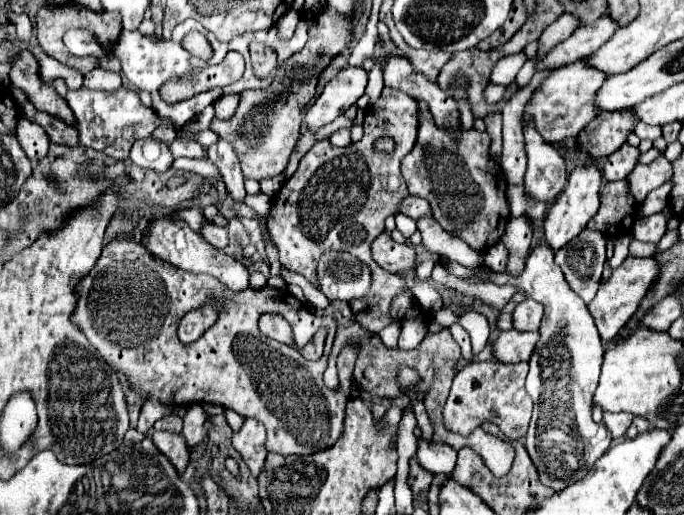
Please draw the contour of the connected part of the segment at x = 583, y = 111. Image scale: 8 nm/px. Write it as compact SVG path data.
M570 63L554 71L532 95L524 109L524 121L534 119L536 129L548 143L562 143L568 137L576 137L596 115L594 115L594 95L598 87L602 87L608 75L602 71L594 71L594 67L586 67L586 63Z

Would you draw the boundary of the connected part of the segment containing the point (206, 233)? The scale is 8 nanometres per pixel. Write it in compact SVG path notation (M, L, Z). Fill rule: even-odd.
M204 221L200 235L202 235L210 245L214 245L216 249L224 249L224 247L228 245L228 233L226 233L226 229L224 229L224 227L218 227L218 225L214 225L214 223L206 223L206 221Z

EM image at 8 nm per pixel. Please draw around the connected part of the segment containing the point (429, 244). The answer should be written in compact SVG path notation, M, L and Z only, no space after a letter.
M418 219L418 231L422 233L422 245L440 257L448 257L452 261L458 261L464 267L480 267L482 265L482 255L478 251L470 249L468 243L462 243L458 235L450 235L448 231L442 231L438 227L436 219Z

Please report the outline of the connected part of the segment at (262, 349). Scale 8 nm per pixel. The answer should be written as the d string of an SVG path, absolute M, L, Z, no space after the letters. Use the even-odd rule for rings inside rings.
M118 235L112 239L104 251L100 253L96 265L90 275L80 279L76 285L76 309L72 315L72 323L90 337L90 345L98 351L98 355L114 369L120 371L130 389L144 399L156 399L162 405L182 407L190 403L214 403L226 409L234 409L242 417L252 417L264 423L268 441L266 449L270 453L280 455L310 455L322 451L340 437L344 407L350 399L352 387L352 369L356 361L356 345L342 349L342 365L340 365L340 385L338 389L328 389L322 383L322 373L326 369L326 361L336 335L336 321L332 317L316 317L310 313L296 297L292 297L286 289L246 289L244 293L230 295L228 309L220 315L220 319L194 343L184 345L178 335L178 323L188 309L200 307L206 295L220 293L220 285L206 275L184 273L182 269L150 255L142 241L136 241L132 235ZM262 313L278 313L294 327L294 345L286 345L274 339L268 339L258 329L258 317ZM318 329L326 329L326 345L324 355L318 361L306 361L300 355L300 349L312 341Z

